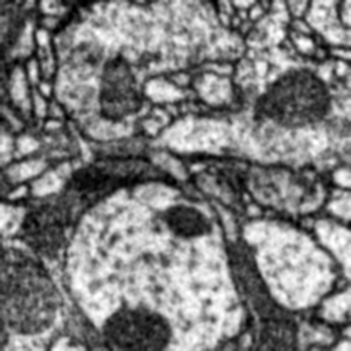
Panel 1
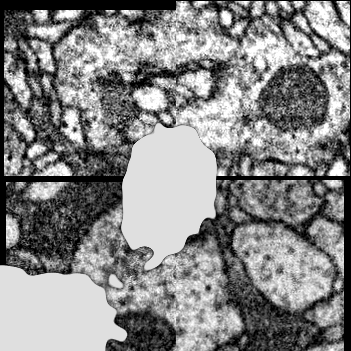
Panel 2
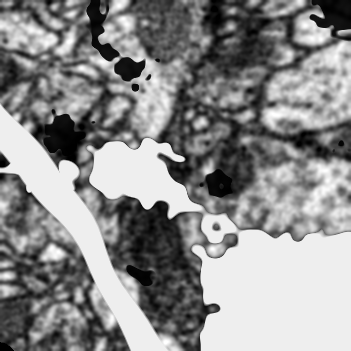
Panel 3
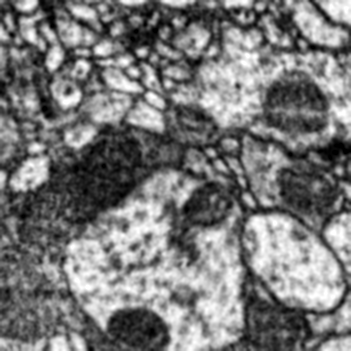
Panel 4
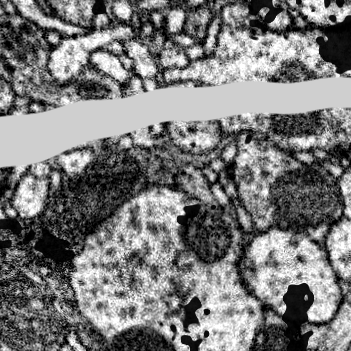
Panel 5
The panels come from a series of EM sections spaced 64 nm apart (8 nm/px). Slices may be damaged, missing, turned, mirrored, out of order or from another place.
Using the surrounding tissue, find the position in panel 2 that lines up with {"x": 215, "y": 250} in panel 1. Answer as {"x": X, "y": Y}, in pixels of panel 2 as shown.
{"x": 207, "y": 258}

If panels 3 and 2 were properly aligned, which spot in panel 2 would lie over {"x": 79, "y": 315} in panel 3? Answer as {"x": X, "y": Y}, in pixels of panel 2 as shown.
{"x": 18, "y": 160}

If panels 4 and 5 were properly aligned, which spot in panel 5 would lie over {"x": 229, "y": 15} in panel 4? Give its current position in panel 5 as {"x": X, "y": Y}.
{"x": 234, "y": 0}

